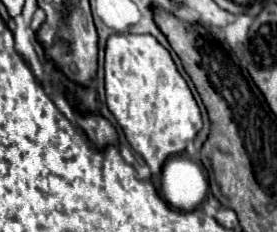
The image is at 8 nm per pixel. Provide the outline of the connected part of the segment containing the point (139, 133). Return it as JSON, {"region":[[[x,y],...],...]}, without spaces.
{"region":[[[111,35],[105,47],[105,91],[107,107],[113,113],[115,121],[123,129],[131,147],[145,159],[151,167],[151,173],[161,173],[161,167],[169,155],[183,153],[189,143],[195,141],[197,133],[203,127],[201,109],[181,73],[175,67],[171,53],[153,37],[153,35]]]}

